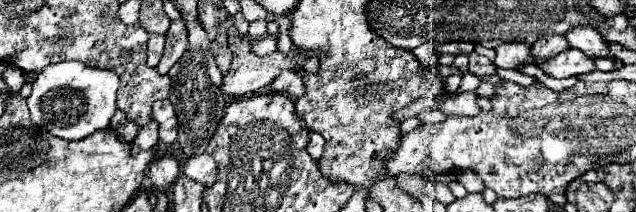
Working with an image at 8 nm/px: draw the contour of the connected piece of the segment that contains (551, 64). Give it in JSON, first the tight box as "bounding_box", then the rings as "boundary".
{"bounding_box":[537,48,595,79],"boundary":[[[572,48],[561,52],[549,61],[541,61],[537,65],[543,73],[547,73],[555,79],[565,79],[565,77],[571,77],[571,75],[577,77],[581,73],[589,73],[589,71],[595,69],[593,59],[583,55],[582,51]]]}

